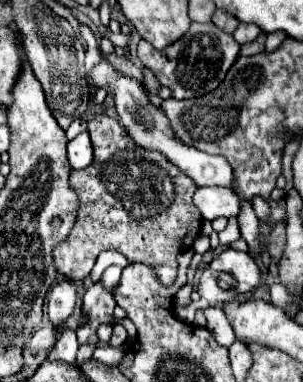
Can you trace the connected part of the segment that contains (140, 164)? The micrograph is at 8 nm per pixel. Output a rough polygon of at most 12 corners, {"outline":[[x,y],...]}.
{"outline":[[108,115],[88,123],[94,161],[70,171],[80,209],[52,249],[90,275],[114,249],[164,285],[200,235],[198,187],[132,145]]}

